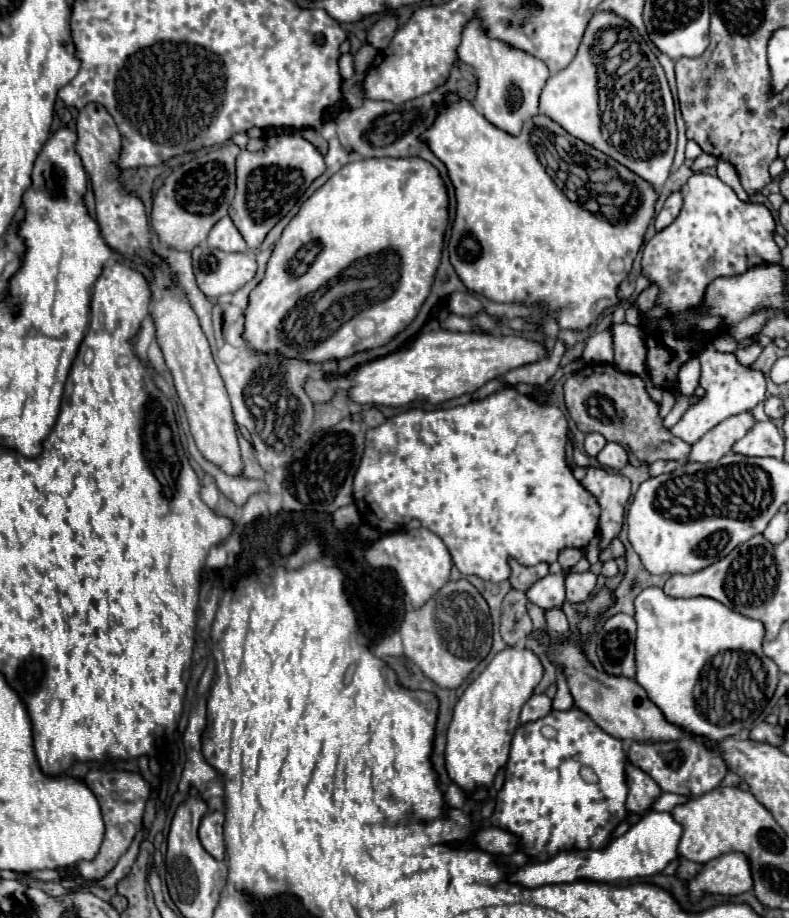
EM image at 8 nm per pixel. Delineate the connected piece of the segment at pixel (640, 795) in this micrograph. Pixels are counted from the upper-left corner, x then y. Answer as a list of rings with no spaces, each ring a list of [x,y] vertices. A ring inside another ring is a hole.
[[[626,762],[626,784],[628,784],[628,800],[626,808],[644,816],[650,810],[650,804],[662,794],[660,786],[646,774],[640,772],[632,762]]]

